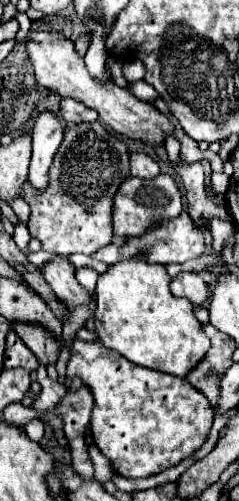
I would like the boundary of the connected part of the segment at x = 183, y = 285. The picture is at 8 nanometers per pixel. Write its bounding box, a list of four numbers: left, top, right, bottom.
[170,271,212,307]

